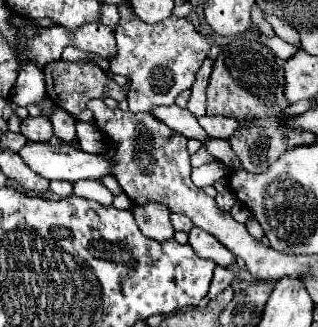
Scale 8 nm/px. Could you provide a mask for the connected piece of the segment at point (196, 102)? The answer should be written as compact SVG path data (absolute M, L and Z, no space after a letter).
M205 59L205 61L203 61L203 67L199 69L197 81L195 81L193 87L191 87L191 99L189 99L189 103L187 103L187 109L189 109L195 117L203 117L203 115L205 115L205 87L207 87L211 69L213 69L213 61L211 61L211 59Z

